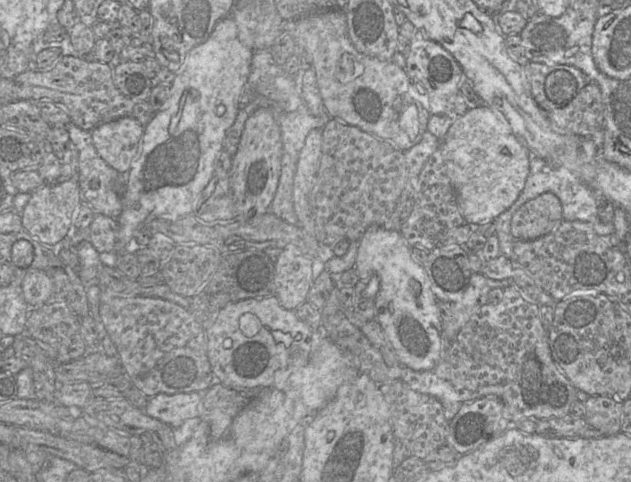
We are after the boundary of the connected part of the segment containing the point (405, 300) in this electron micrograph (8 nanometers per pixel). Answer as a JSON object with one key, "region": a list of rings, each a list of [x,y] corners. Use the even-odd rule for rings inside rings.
{"region":[[[371,226],[359,239],[355,269],[360,281],[378,281],[374,298],[375,319],[381,326],[402,366],[416,371],[432,369],[440,359],[442,323],[437,298],[423,266],[411,254],[411,246],[400,231]]]}

